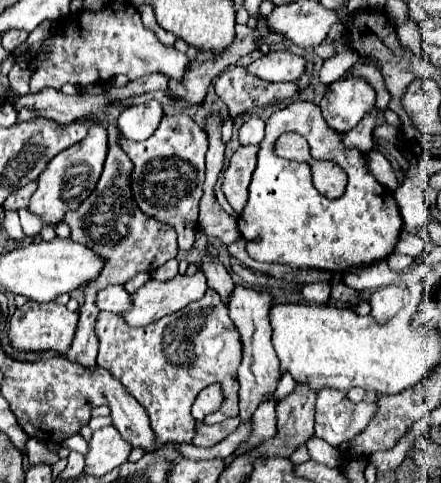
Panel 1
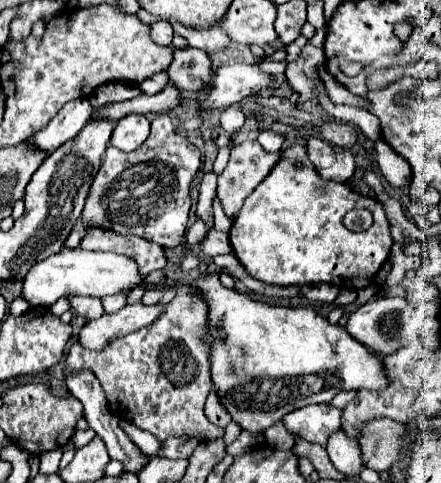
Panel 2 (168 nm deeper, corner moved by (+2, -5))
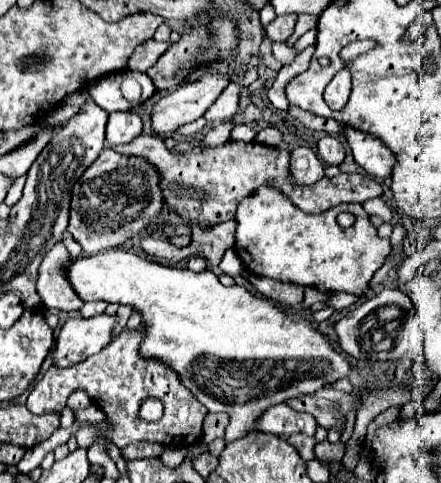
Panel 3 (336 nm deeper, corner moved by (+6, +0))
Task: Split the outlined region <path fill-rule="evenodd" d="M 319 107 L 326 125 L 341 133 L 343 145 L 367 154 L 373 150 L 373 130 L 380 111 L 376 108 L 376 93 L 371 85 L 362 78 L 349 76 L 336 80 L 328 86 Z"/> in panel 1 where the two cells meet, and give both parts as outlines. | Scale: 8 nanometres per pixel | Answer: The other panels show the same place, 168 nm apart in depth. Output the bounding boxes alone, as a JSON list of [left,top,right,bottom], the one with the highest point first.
[[319,76,376,133],[341,108,379,154]]

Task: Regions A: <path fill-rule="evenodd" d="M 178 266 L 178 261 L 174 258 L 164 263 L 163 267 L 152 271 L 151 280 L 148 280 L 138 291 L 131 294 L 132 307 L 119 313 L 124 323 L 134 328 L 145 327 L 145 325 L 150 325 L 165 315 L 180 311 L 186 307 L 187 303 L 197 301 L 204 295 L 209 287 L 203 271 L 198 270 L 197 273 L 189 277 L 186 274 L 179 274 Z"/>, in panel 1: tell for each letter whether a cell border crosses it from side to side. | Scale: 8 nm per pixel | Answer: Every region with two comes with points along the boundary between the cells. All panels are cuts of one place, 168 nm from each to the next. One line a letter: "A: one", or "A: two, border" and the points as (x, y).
A: two, border (178, 274), (169, 280), (151, 280)

